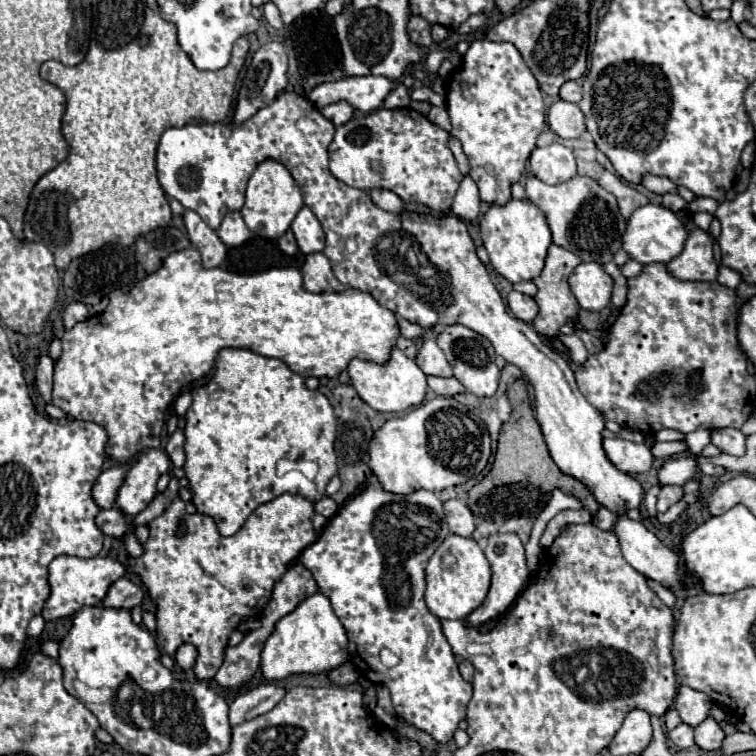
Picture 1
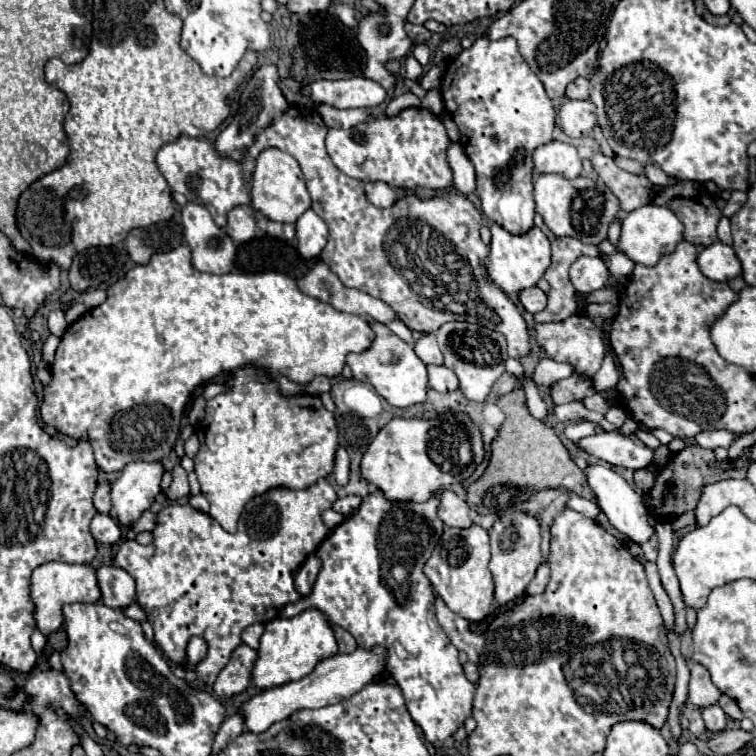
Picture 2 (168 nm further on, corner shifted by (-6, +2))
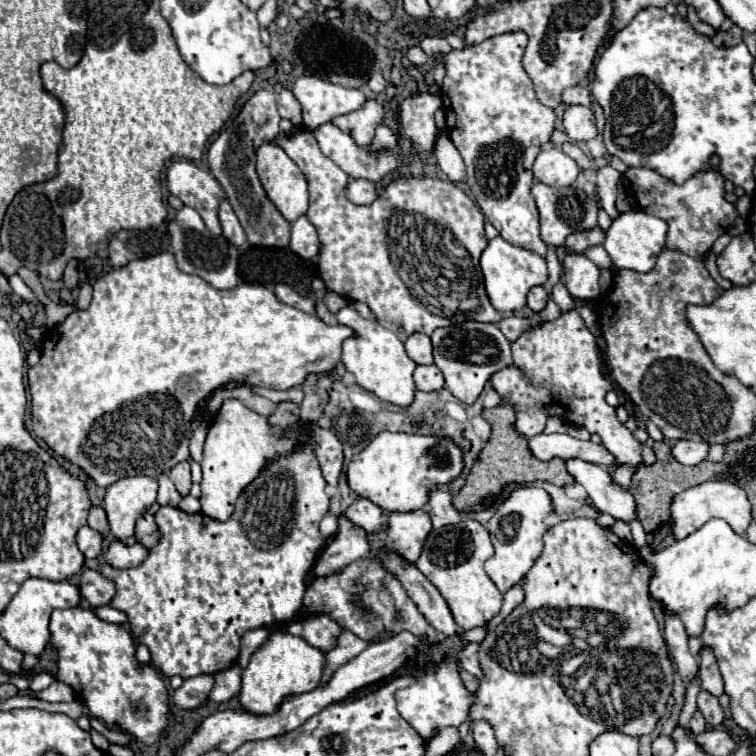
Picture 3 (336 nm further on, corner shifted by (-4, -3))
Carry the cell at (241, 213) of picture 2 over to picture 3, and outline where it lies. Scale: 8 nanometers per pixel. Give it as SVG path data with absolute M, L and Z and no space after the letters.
M227 200L221 202L219 206L219 220L221 220L221 226L223 226L223 236L233 244L233 246L243 246L247 242L247 236L245 236L245 230L239 222L239 218L235 216L231 204Z

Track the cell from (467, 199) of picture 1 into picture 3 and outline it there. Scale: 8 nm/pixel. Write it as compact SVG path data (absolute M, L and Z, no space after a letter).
M443 130L439 134L439 138L437 138L435 156L437 156L439 168L443 170L443 174L451 182L455 182L455 184L465 182L465 164L463 164L463 158L461 158L459 150L453 146L453 142L449 140L449 132L447 130Z

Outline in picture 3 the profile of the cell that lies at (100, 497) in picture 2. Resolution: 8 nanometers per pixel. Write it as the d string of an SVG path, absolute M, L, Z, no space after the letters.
M93 506L91 512L89 512L89 526L97 532L101 532L105 538L109 538L109 522L107 522L107 516L105 516L105 510L103 506Z

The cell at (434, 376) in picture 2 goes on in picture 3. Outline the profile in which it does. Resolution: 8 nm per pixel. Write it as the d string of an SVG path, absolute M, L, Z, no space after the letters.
M433 364L431 366L417 366L413 378L415 378L417 390L423 390L423 392L435 392L445 386L445 378L443 378L441 370Z

